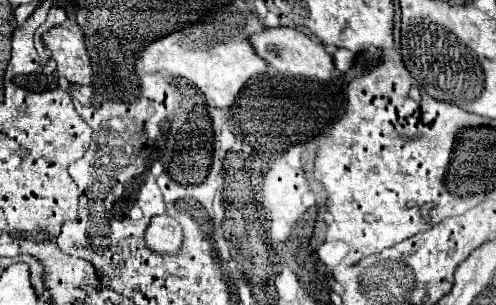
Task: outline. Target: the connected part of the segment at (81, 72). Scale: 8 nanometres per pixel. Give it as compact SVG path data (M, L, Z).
M66 19L62 25L52 27L44 39L50 57L56 61L56 73L66 77L72 85L92 83L92 63L86 51L84 35L74 19Z

